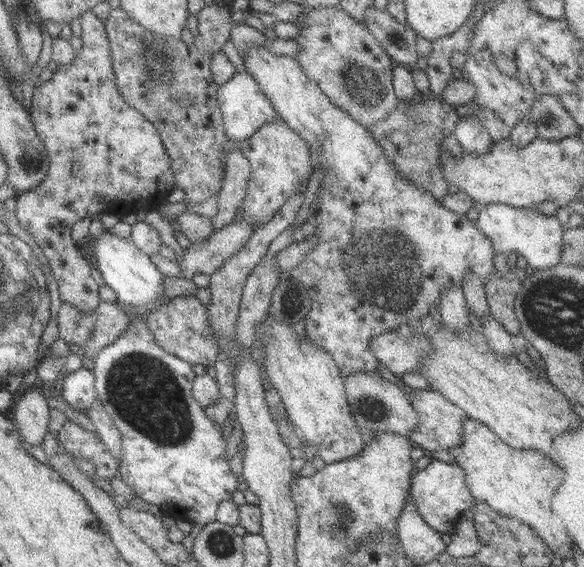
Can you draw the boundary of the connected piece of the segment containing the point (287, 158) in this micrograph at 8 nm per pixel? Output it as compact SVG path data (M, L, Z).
M280 117L264 123L241 144L240 150L249 159L253 170L243 206L235 221L248 218L260 227L279 211L288 198L301 194L301 187L308 184L309 177L314 171L310 161L309 145Z

